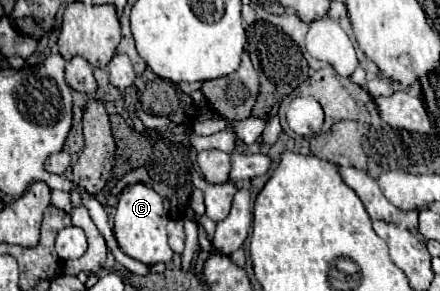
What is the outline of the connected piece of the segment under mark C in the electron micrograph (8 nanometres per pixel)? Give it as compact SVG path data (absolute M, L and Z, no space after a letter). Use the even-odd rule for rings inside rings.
M134 183L128 185L116 205L116 215L114 215L114 237L118 241L118 247L132 259L144 263L144 265L154 265L154 263L168 263L174 255L174 251L168 245L168 235L166 235L166 215L162 207L162 197L148 185L144 183Z

